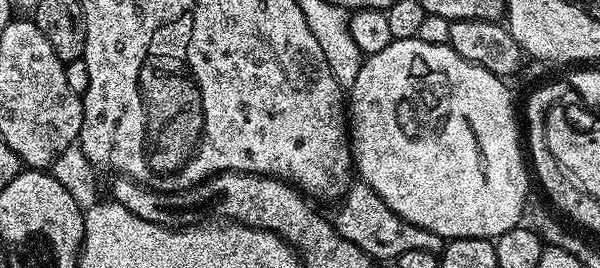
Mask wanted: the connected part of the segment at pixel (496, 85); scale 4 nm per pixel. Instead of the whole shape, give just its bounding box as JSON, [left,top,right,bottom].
[348,38,532,241]

